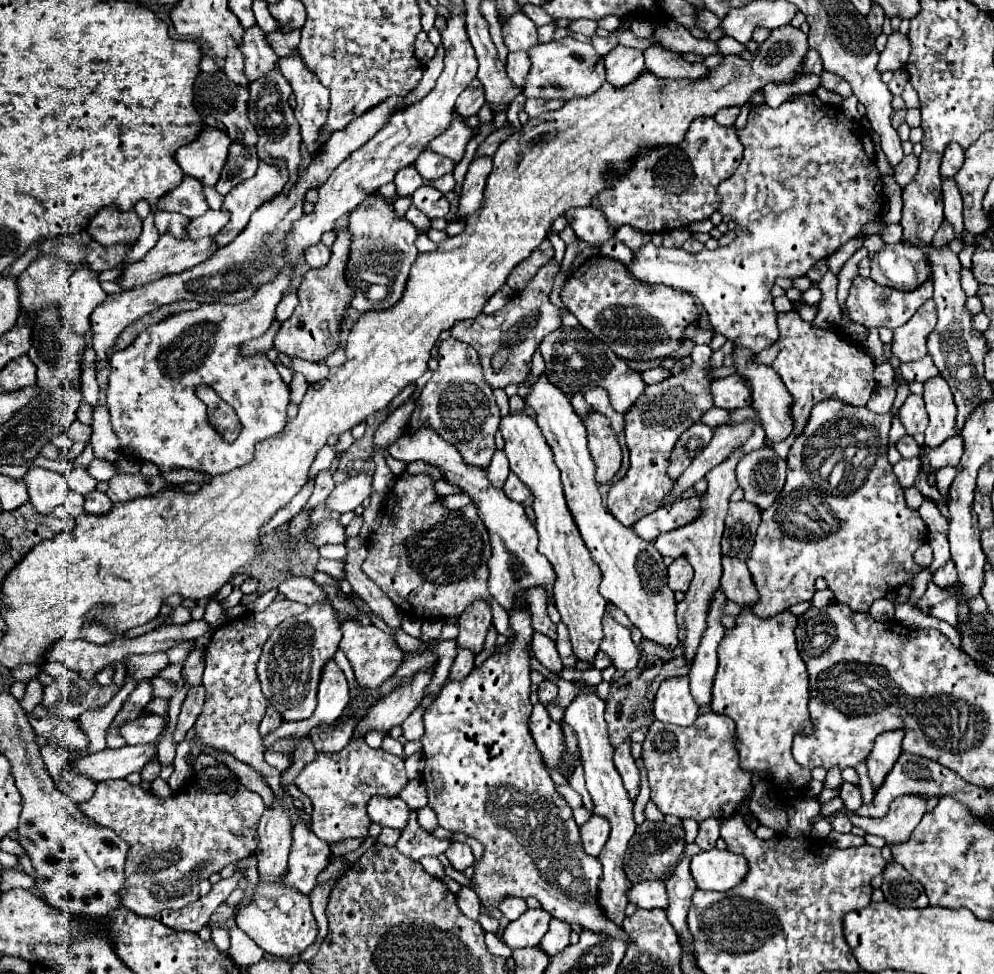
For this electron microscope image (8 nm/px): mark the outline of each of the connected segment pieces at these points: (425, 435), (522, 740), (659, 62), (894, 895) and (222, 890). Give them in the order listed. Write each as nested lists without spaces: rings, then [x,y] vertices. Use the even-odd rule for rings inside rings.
[[[423,424],[415,436],[407,436],[407,432],[389,446],[389,454],[403,462],[415,462],[423,460],[429,466],[439,468],[443,474],[443,480],[447,480],[451,486],[457,486],[463,494],[471,498],[471,502],[477,506],[479,518],[483,520],[489,540],[491,540],[491,558],[487,562],[489,566],[489,592],[491,596],[505,608],[511,610],[511,598],[517,590],[531,587],[543,587],[546,591],[547,600],[553,602],[553,584],[555,584],[555,572],[553,567],[543,554],[537,552],[537,530],[533,522],[525,516],[523,504],[509,500],[501,488],[495,488],[487,472],[475,466],[469,466],[465,460],[461,460],[459,450],[451,444],[447,444],[431,426]]]
[[[515,610],[515,612],[509,612],[509,622],[511,622],[511,630],[515,632],[515,640],[513,642],[507,642],[507,646],[503,648],[497,648],[497,654],[493,654],[491,658],[487,658],[479,668],[473,668],[471,674],[461,680],[461,682],[449,682],[441,692],[439,696],[433,700],[433,704],[425,710],[425,716],[423,716],[423,724],[425,724],[425,734],[421,738],[421,744],[423,744],[423,754],[425,754],[425,770],[423,770],[423,782],[427,786],[427,794],[429,794],[429,808],[435,810],[437,814],[437,820],[439,820],[439,826],[445,828],[445,830],[451,830],[451,832],[463,832],[467,836],[473,836],[477,838],[483,846],[485,846],[485,852],[483,852],[483,860],[475,864],[475,876],[473,876],[473,890],[477,892],[477,896],[481,898],[483,906],[493,906],[497,908],[499,902],[507,896],[519,896],[519,898],[529,898],[529,896],[535,896],[539,902],[541,902],[541,908],[547,910],[553,918],[557,920],[563,920],[563,922],[569,922],[569,924],[579,924],[583,928],[589,928],[593,932],[599,932],[599,934],[605,934],[605,936],[613,936],[613,938],[625,938],[629,942],[629,936],[619,928],[615,926],[611,920],[607,920],[603,916],[603,910],[599,908],[599,902],[597,902],[597,886],[599,886],[599,880],[601,880],[601,866],[599,866],[599,860],[593,858],[593,856],[587,856],[581,848],[581,838],[579,838],[579,826],[575,824],[573,820],[573,812],[571,808],[567,806],[567,802],[563,800],[563,796],[557,794],[555,790],[555,784],[553,780],[549,778],[547,770],[543,768],[543,760],[541,760],[541,752],[537,750],[535,742],[533,742],[533,736],[529,732],[529,716],[531,716],[531,702],[529,702],[529,686],[531,686],[531,680],[529,680],[529,640],[533,636],[533,630],[531,630],[531,618],[527,614],[527,610]]]
[[[651,46],[645,52],[645,66],[651,74],[659,78],[689,78],[689,80],[699,80],[707,76],[709,68],[703,64],[689,64],[685,62],[679,54],[663,50],[661,46]]]
[[[891,860],[883,870],[881,890],[885,900],[903,908],[925,908],[929,906],[927,894],[921,892],[921,884],[895,860]]]
[[[237,870],[231,878],[219,880],[205,898],[199,898],[195,904],[189,904],[187,908],[181,908],[177,912],[159,912],[159,914],[155,914],[155,920],[163,922],[165,926],[169,926],[173,930],[199,932],[203,926],[207,926],[215,908],[221,902],[225,902],[227,896],[237,888],[237,882],[241,878],[243,878],[243,872]]]

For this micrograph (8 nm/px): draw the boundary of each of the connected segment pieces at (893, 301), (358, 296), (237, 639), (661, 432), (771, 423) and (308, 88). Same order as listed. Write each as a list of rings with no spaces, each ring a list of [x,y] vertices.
[[[857,276],[851,284],[849,296],[845,298],[845,312],[851,322],[857,322],[857,324],[865,326],[867,330],[881,328],[881,326],[895,330],[897,326],[903,326],[917,312],[917,308],[925,300],[929,300],[931,296],[933,296],[933,282],[931,280],[927,280],[923,286],[919,286],[913,292],[897,292],[893,288],[879,288],[879,284],[873,282],[871,278]]]
[[[371,194],[349,216],[353,244],[347,264],[347,284],[355,292],[351,306],[359,312],[389,310],[393,304],[397,304],[403,296],[409,268],[419,254],[419,250],[415,248],[417,228],[411,222],[395,220],[393,216],[393,206],[387,204],[387,198],[379,194]]]
[[[277,596],[267,606],[267,610],[251,612],[247,616],[235,618],[235,620],[223,624],[221,628],[217,628],[217,632],[213,634],[211,642],[205,648],[205,664],[207,666],[203,672],[203,686],[207,688],[207,698],[205,698],[203,712],[199,714],[199,720],[195,722],[197,738],[205,746],[227,752],[227,754],[235,756],[237,760],[249,764],[257,774],[261,774],[261,778],[273,790],[273,794],[279,800],[283,800],[285,808],[289,808],[293,826],[297,824],[299,814],[297,814],[297,808],[293,806],[293,798],[287,796],[285,792],[279,792],[281,770],[269,766],[263,758],[265,746],[263,746],[263,738],[259,734],[259,722],[263,720],[263,714],[267,708],[267,698],[261,692],[255,668],[257,668],[257,660],[261,656],[263,644],[267,642],[271,632],[279,626],[279,622],[305,612],[305,608],[307,606],[303,606],[303,604],[295,604],[283,596]]]
[[[695,346],[691,352],[691,366],[683,368],[679,374],[673,374],[671,378],[659,384],[647,386],[643,396],[625,414],[623,432],[629,448],[631,466],[619,482],[611,484],[613,490],[609,488],[607,492],[609,512],[625,526],[635,524],[635,520],[663,506],[663,500],[671,494],[671,488],[675,484],[667,476],[667,464],[677,438],[687,428],[697,424],[707,410],[713,408],[713,400],[711,400],[713,366],[711,366],[709,350],[711,350],[709,346]]]
[[[735,348],[735,366],[739,368],[737,372],[741,376],[745,376],[747,384],[751,386],[751,396],[753,396],[753,410],[765,430],[767,440],[771,442],[779,442],[785,440],[787,436],[791,436],[791,428],[793,428],[793,420],[791,420],[791,396],[787,392],[787,388],[783,386],[781,378],[777,376],[777,372],[771,366],[759,366],[753,362],[753,354],[747,348]]]
[[[297,52],[293,56],[279,58],[277,66],[281,68],[281,74],[289,80],[293,94],[297,96],[295,118],[301,124],[301,136],[307,152],[315,156],[323,146],[323,142],[319,142],[319,132],[327,122],[329,92],[319,82],[319,78],[301,62],[301,56]]]

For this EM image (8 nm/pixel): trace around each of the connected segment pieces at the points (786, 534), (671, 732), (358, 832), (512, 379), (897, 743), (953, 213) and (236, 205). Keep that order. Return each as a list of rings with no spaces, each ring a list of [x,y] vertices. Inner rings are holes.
[[[823,400],[823,402],[815,404],[815,408],[811,410],[811,416],[809,416],[809,422],[805,426],[805,430],[801,432],[801,436],[793,442],[793,446],[789,450],[785,488],[779,494],[779,498],[775,500],[775,504],[771,508],[767,508],[765,512],[761,512],[761,524],[759,524],[759,530],[757,530],[757,536],[755,536],[755,544],[753,544],[753,550],[751,550],[749,558],[747,558],[747,568],[749,568],[751,576],[753,576],[753,582],[755,582],[757,590],[759,590],[759,594],[761,594],[759,604],[755,604],[751,608],[751,612],[755,616],[771,618],[771,616],[783,612],[783,608],[789,608],[789,606],[799,604],[799,602],[809,602],[813,598],[813,594],[815,594],[815,580],[819,576],[827,580],[829,590],[835,594],[837,602],[847,604],[855,612],[867,612],[877,598],[885,598],[895,588],[899,588],[903,584],[911,584],[913,576],[921,572],[921,568],[913,562],[913,554],[915,554],[915,550],[921,544],[927,542],[927,534],[929,532],[927,532],[919,512],[907,508],[905,496],[903,496],[903,488],[899,488],[897,476],[893,474],[893,466],[887,460],[887,450],[889,450],[887,434],[889,434],[889,428],[891,428],[891,414],[875,414],[875,412],[871,412],[867,408],[847,406],[847,404],[839,402],[839,400]]]
[[[715,712],[699,714],[695,724],[687,728],[655,720],[643,740],[641,758],[649,772],[651,800],[663,814],[673,814],[681,820],[725,820],[751,794],[751,774],[739,768],[735,724],[731,718]]]
[[[365,738],[351,740],[341,752],[317,752],[315,760],[307,764],[295,778],[295,786],[309,796],[313,804],[311,828],[315,836],[333,844],[347,838],[367,838],[371,820],[367,816],[367,802],[373,796],[395,798],[407,786],[403,758],[387,754],[381,748],[367,746]]]
[[[552,258],[543,268],[539,268],[539,272],[529,280],[527,288],[523,288],[523,292],[517,292],[505,308],[501,308],[499,312],[495,312],[491,316],[479,314],[473,320],[461,320],[459,324],[455,324],[449,330],[453,338],[471,344],[479,352],[481,366],[483,366],[483,376],[493,390],[495,388],[505,388],[509,384],[519,386],[531,370],[531,358],[533,358],[539,342],[549,332],[561,328],[559,308],[549,302],[549,294],[553,290],[553,278],[555,278],[559,269],[559,264]],[[501,348],[507,350],[507,364],[503,366],[501,372],[495,372],[493,366],[491,366],[491,360]]]
[[[889,730],[877,736],[871,754],[867,756],[867,768],[869,768],[869,778],[875,788],[883,784],[883,778],[887,772],[893,768],[901,754],[901,740],[903,740],[903,730]]]
[[[943,178],[943,204],[945,204],[945,220],[951,222],[957,238],[961,238],[965,226],[963,226],[963,204],[961,204],[961,194],[957,190],[957,184],[953,178]]]
[[[261,162],[253,178],[241,182],[225,196],[221,210],[227,210],[231,218],[227,226],[223,226],[223,230],[215,236],[215,244],[227,246],[231,240],[235,240],[247,226],[251,214],[265,202],[273,200],[273,196],[281,194],[285,182],[287,182],[287,166],[279,170],[275,166]]]

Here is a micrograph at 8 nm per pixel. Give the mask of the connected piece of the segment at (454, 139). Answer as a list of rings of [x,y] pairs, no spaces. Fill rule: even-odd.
[[[455,114],[451,126],[429,144],[429,150],[437,152],[441,156],[447,156],[447,158],[455,160],[455,164],[459,164],[465,154],[465,146],[471,138],[471,128],[467,128],[463,120],[465,118]]]

